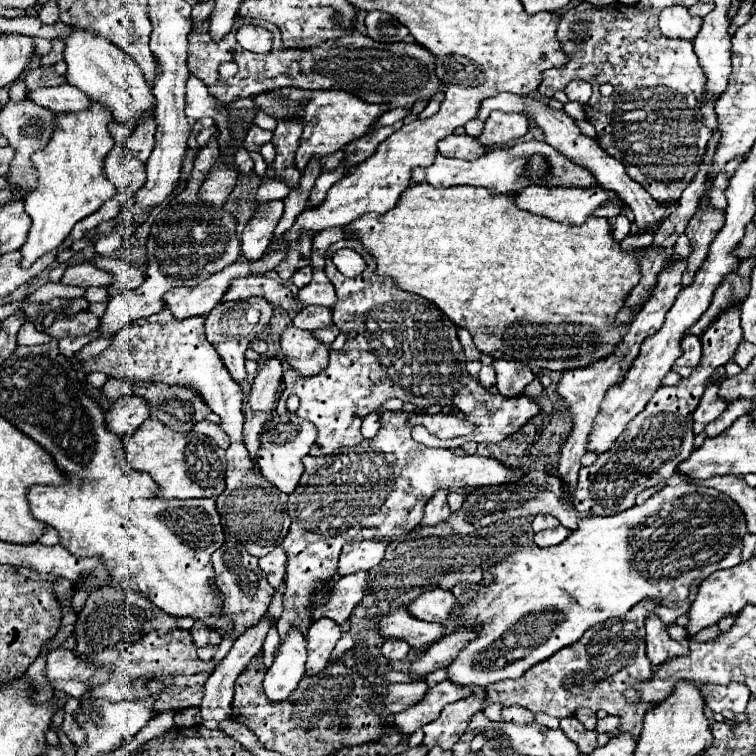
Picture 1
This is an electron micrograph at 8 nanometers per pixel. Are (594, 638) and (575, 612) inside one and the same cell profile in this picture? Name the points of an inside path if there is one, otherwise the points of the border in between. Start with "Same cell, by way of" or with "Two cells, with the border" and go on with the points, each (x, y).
Two cells, with the border (567, 647), (578, 642), (584, 635), (584, 632), (588, 631), (588, 628), (604, 623), (604, 620), (614, 618)

